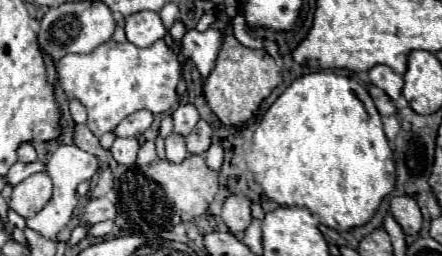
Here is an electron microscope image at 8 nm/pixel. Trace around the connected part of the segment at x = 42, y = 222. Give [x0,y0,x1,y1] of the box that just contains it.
[27,145,99,239]

